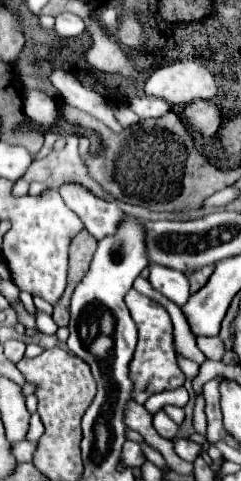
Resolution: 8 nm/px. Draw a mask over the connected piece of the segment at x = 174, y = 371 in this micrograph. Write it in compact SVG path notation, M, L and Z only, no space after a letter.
M135 288L127 292L125 304L131 310L131 318L137 324L137 332L139 332L139 342L131 360L131 382L135 384L133 400L143 404L151 394L181 388L185 384L185 376L175 362L175 346L171 348L173 326L167 310L159 302L151 300L149 296L139 294Z

